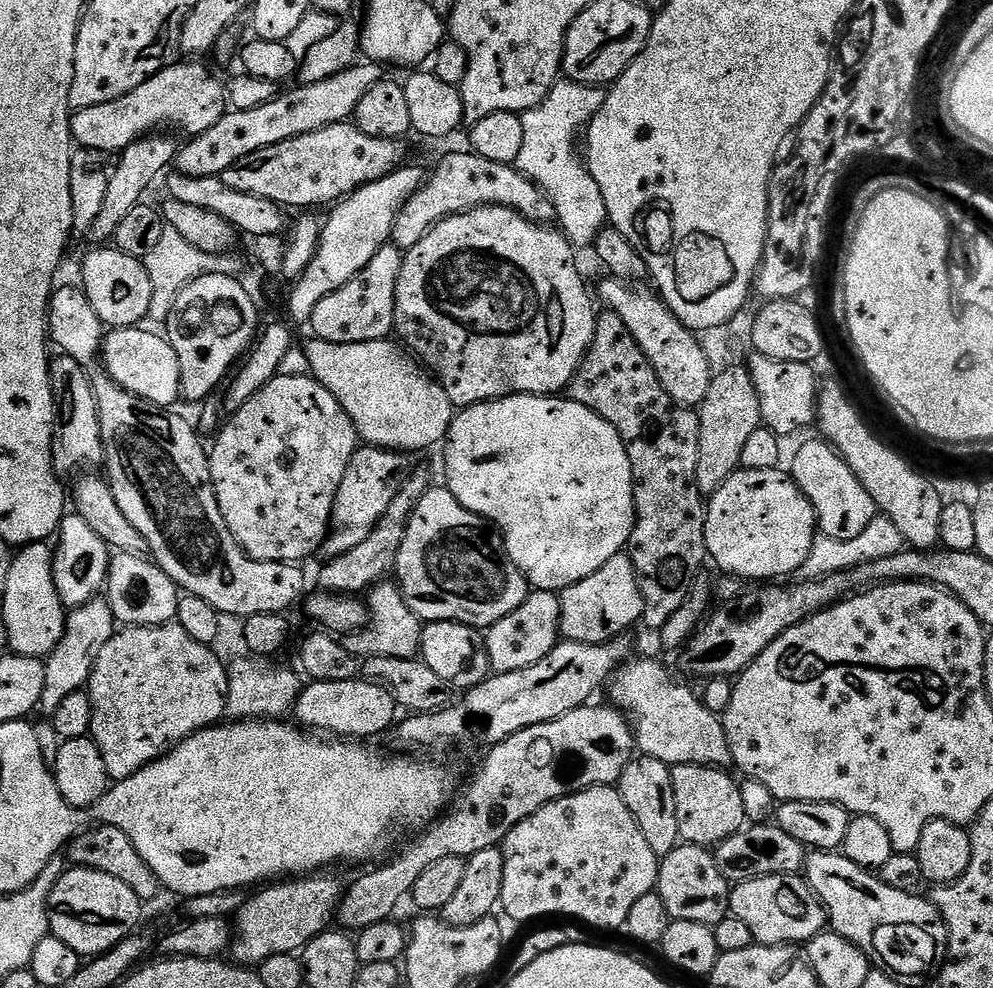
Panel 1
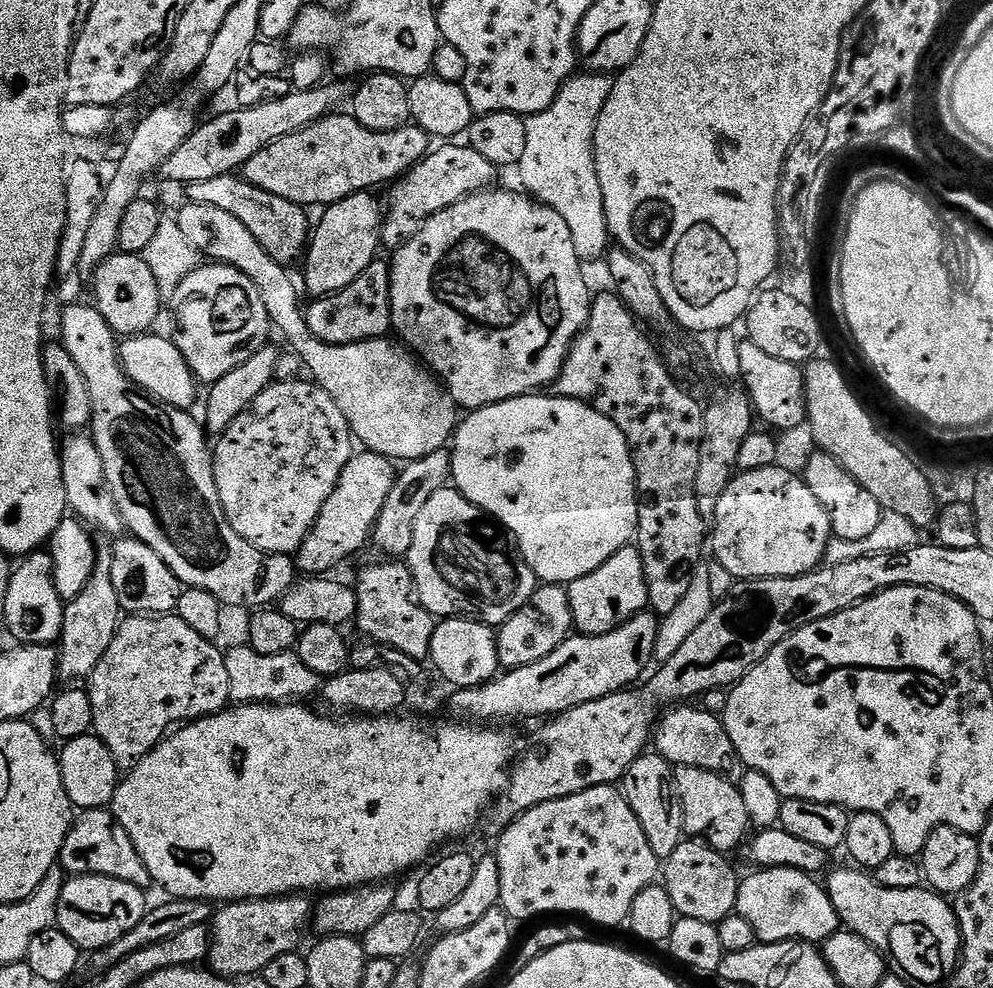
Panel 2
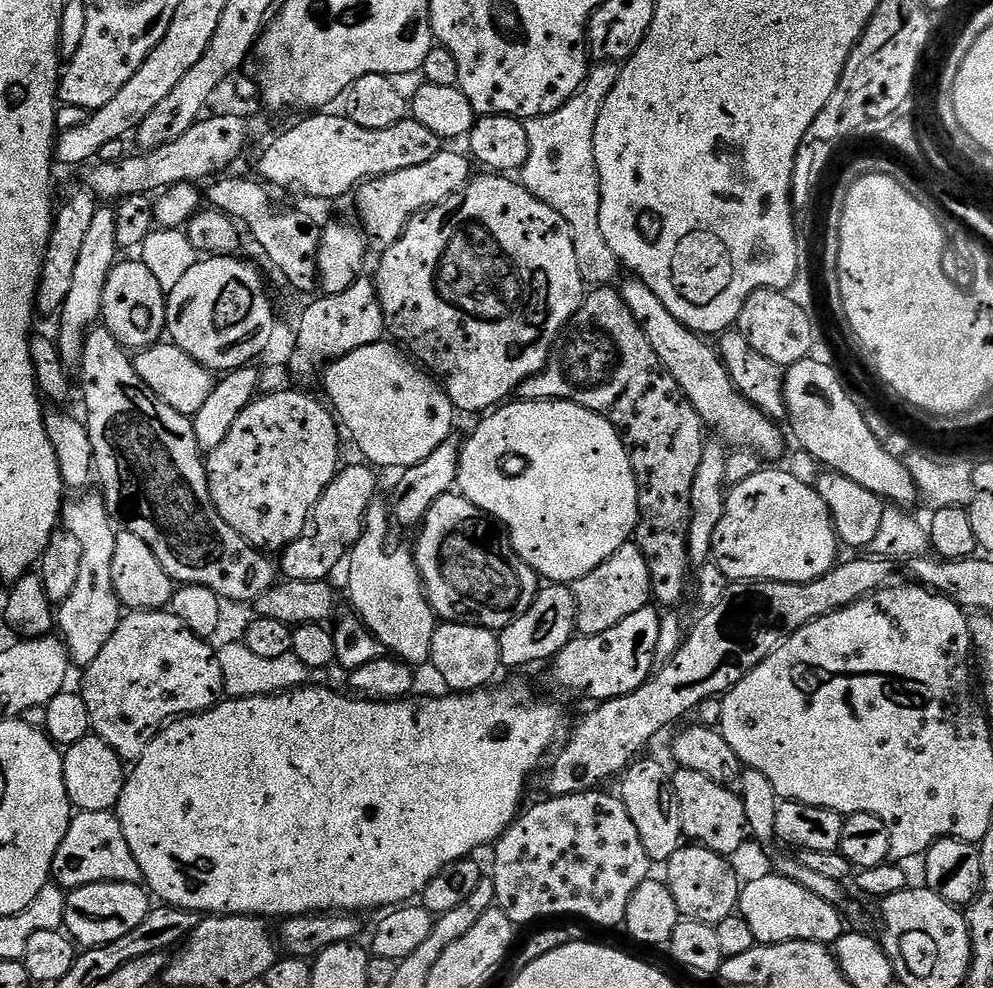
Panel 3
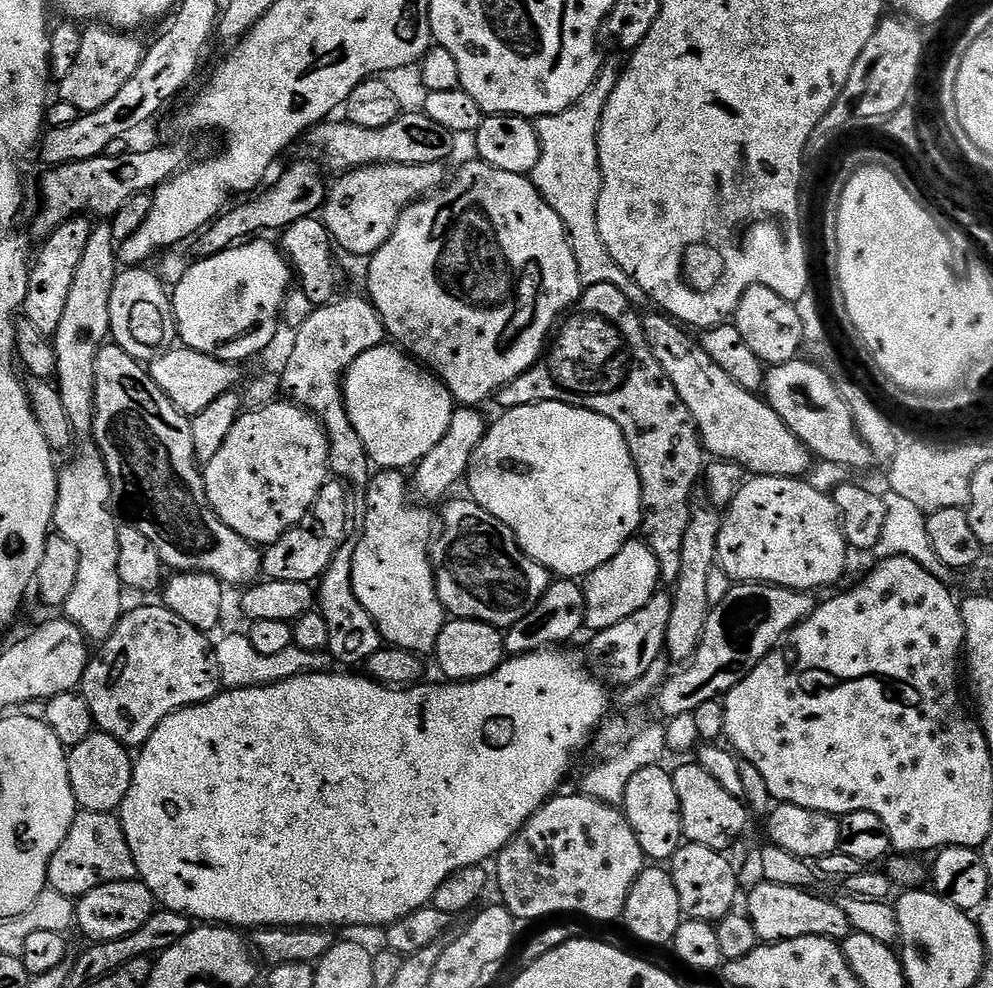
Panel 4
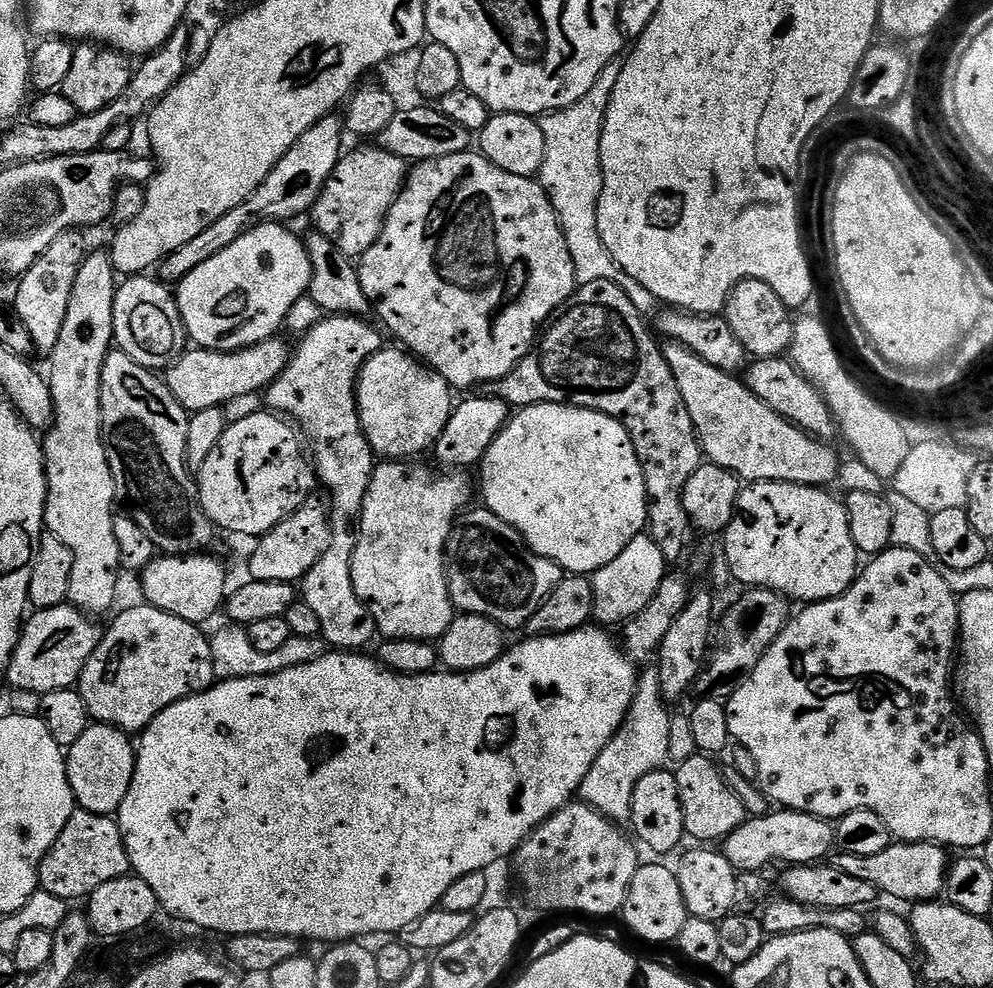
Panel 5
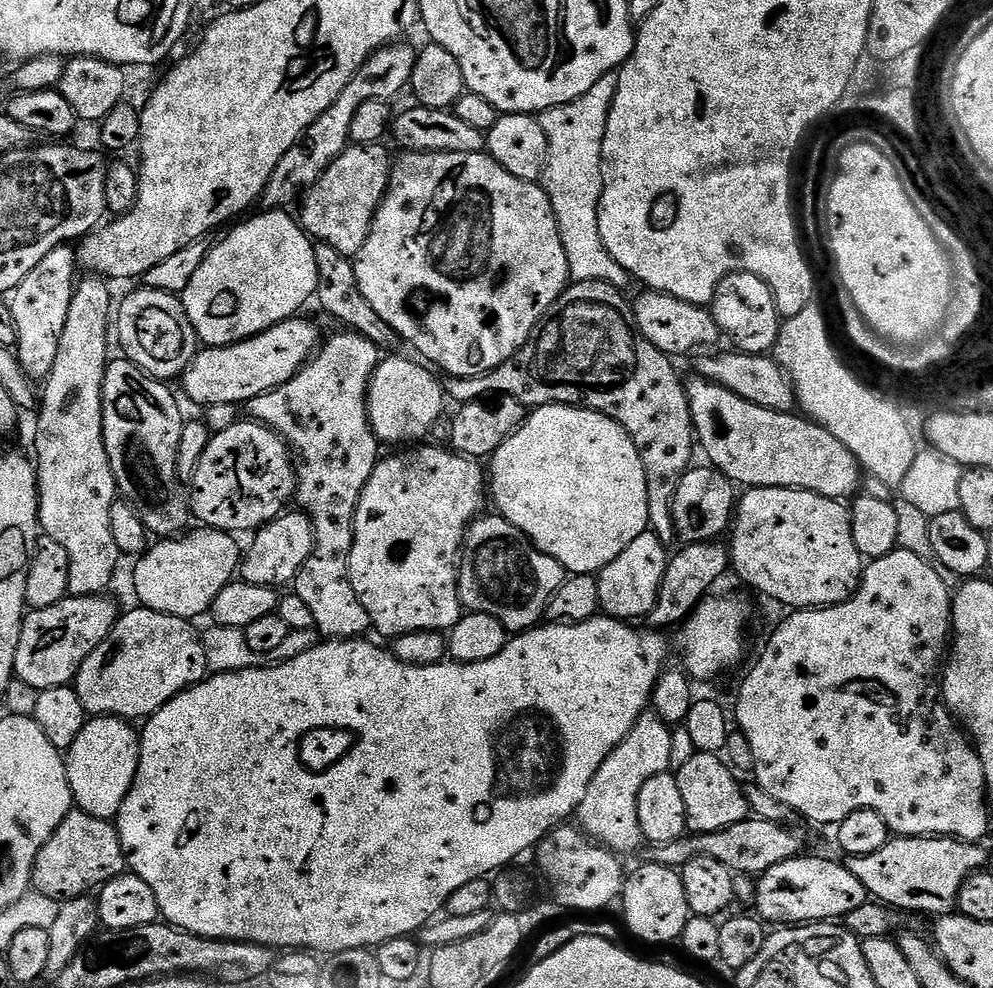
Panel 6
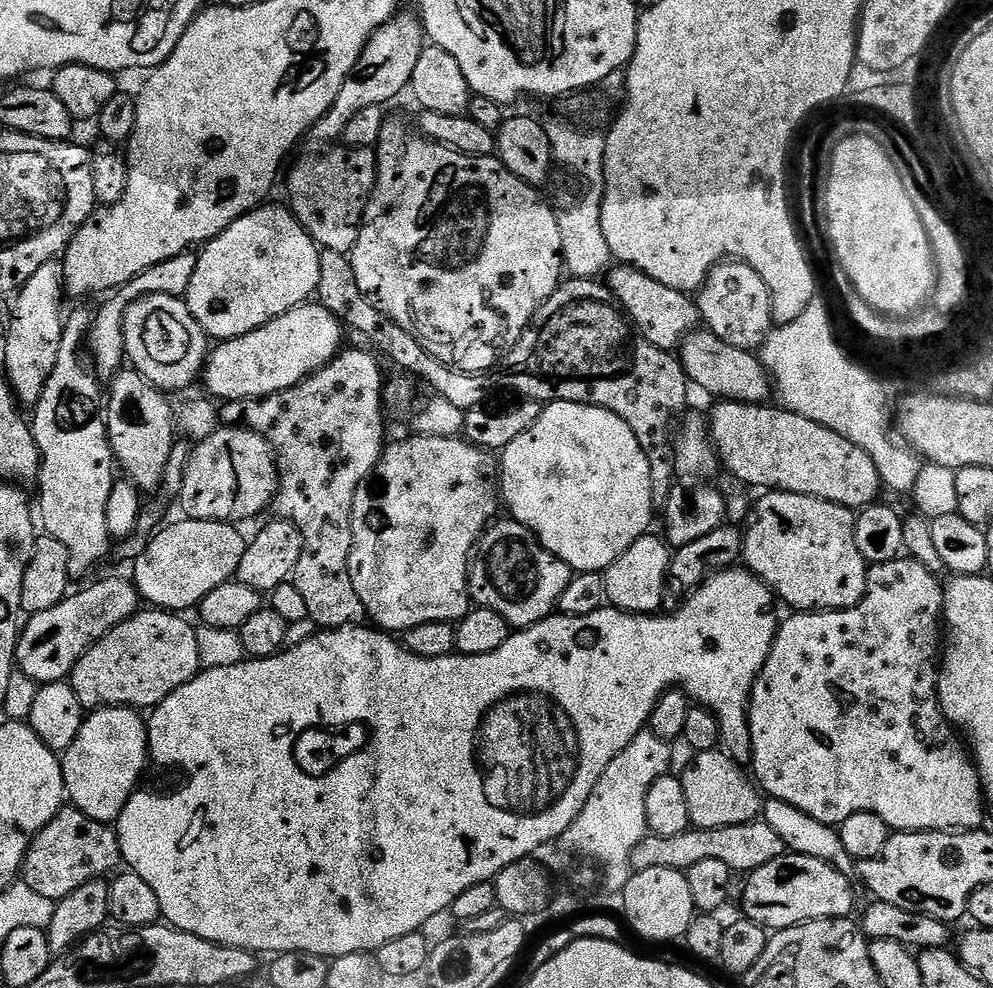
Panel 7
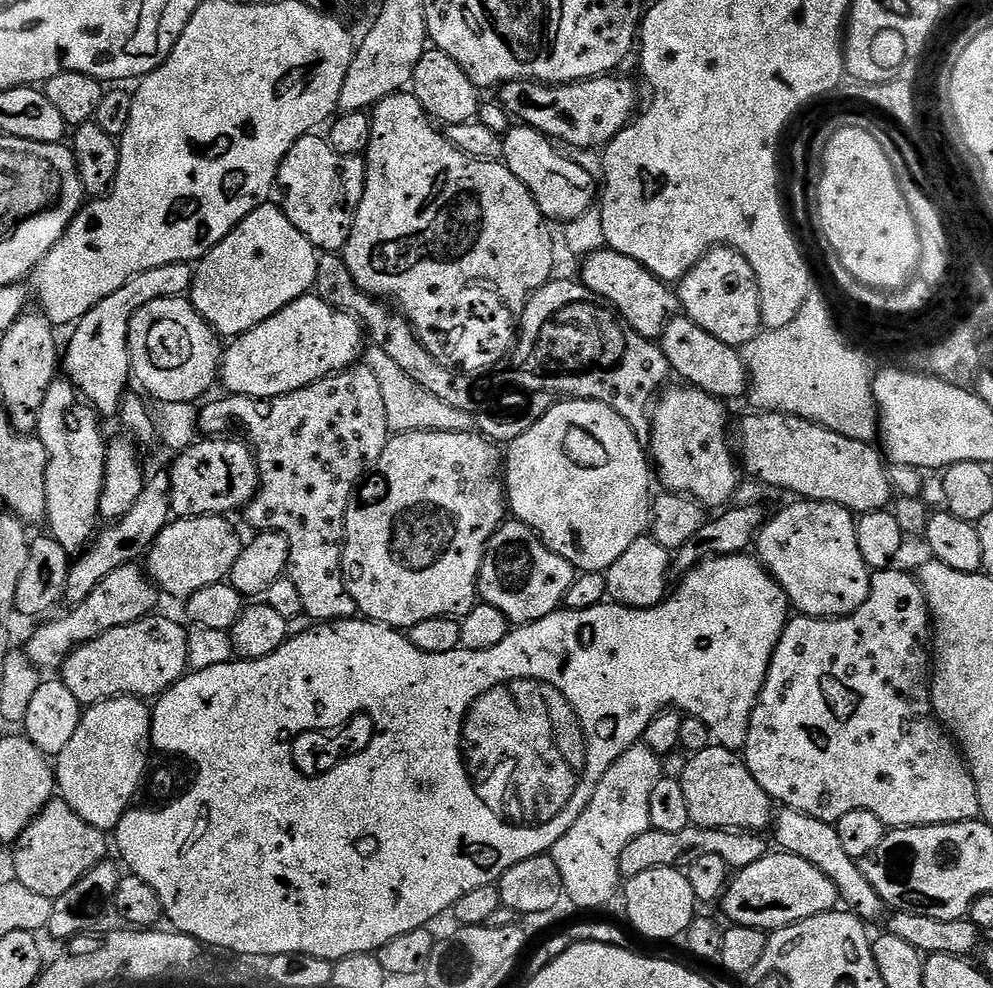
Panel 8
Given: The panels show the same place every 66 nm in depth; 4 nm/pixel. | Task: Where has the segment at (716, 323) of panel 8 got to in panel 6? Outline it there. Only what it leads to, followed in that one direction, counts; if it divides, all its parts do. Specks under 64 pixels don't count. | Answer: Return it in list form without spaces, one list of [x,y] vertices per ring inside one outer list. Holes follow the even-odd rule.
[[[732,272],[726,278],[722,278],[710,310],[714,314],[714,322],[718,322],[721,333],[727,339],[729,336],[739,351],[762,356],[775,349],[776,339],[780,337],[782,317],[770,286],[762,282],[760,276],[749,272]]]

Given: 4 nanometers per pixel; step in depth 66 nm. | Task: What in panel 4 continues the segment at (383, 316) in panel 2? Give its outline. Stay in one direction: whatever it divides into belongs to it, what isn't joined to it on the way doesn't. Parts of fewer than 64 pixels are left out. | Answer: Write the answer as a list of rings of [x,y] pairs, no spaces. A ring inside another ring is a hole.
[[[363,295],[343,296],[330,304],[313,307],[312,313],[301,322],[288,352],[288,365],[282,369],[282,392],[291,403],[300,405],[320,420],[328,435],[329,469],[349,485],[364,486],[370,479],[370,461],[344,405],[344,375],[356,358],[383,345],[386,333],[371,300]]]

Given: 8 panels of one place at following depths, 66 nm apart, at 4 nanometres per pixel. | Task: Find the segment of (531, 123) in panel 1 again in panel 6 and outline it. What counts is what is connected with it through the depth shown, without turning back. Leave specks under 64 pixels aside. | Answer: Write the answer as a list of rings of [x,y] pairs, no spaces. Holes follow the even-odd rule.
[[[619,71],[610,74],[602,74],[582,98],[578,98],[569,104],[548,108],[539,113],[538,119],[542,126],[542,134],[546,134],[548,143],[548,160],[544,164],[542,187],[544,193],[550,198],[550,206],[554,210],[554,218],[558,222],[558,234],[562,238],[562,250],[566,250],[566,262],[568,263],[569,277],[575,283],[582,282],[606,282],[610,286],[621,290],[628,290],[634,284],[632,276],[606,250],[602,242],[602,234],[598,230],[598,210],[600,199],[604,189],[602,178],[602,138],[606,138],[606,122],[614,102],[614,94],[618,94]]]

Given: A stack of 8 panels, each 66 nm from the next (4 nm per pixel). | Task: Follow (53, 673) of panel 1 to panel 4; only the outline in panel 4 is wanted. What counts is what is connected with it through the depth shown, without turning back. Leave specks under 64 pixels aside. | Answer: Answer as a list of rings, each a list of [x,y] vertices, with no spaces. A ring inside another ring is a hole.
[[[92,442],[78,448],[71,453],[72,461],[59,469],[58,494],[52,515],[55,531],[78,550],[78,579],[62,612],[67,620],[78,626],[78,630],[82,630],[85,640],[103,642],[114,634],[126,611],[126,589],[118,574],[118,520],[112,517],[112,483],[102,454]]]

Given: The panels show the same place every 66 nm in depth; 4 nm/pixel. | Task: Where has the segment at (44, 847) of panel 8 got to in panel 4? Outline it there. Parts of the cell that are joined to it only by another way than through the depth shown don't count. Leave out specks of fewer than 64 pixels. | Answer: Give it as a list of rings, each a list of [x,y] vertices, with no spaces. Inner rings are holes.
[[[83,810],[77,811],[77,813],[73,820],[71,817],[70,823],[67,825],[62,838],[62,846],[58,846],[58,850],[54,850],[54,854],[50,858],[48,887],[58,890],[58,894],[79,898],[98,886],[137,879],[134,854],[130,854],[130,846],[126,842],[126,834],[120,825],[119,815],[110,812],[86,812]]]

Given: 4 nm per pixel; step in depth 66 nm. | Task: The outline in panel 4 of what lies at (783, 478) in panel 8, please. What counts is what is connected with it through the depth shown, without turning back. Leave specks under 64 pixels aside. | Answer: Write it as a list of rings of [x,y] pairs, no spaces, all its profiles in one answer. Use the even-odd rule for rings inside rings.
[[[667,314],[643,317],[646,342],[654,350],[654,358],[662,362],[666,378],[674,382],[678,398],[686,402],[686,410],[700,431],[700,443],[709,457],[716,460],[728,460],[740,464],[745,473],[758,476],[794,476],[805,475],[814,457],[808,447],[774,414],[767,400],[757,393],[746,390],[702,350],[695,335],[689,334],[677,321]]]

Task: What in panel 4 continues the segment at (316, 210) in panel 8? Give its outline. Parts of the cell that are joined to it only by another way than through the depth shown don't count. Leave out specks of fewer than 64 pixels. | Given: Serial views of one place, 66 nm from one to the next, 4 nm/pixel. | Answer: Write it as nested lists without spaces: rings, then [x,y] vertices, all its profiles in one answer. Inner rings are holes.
[[[443,163],[438,164],[423,164],[422,166],[406,166],[405,164],[364,164],[360,168],[353,168],[352,171],[346,172],[335,177],[336,181],[331,181],[330,187],[326,192],[326,199],[324,201],[324,207],[322,209],[322,219],[326,230],[332,236],[335,247],[340,248],[344,252],[349,252],[352,256],[364,256],[363,258],[370,258],[378,251],[382,246],[386,246],[386,242],[390,238],[390,234],[394,234],[394,226],[398,222],[400,215],[408,209],[412,204],[416,203],[418,200],[423,200],[432,195],[433,192],[438,188],[443,188],[446,183],[446,172],[444,176]]]

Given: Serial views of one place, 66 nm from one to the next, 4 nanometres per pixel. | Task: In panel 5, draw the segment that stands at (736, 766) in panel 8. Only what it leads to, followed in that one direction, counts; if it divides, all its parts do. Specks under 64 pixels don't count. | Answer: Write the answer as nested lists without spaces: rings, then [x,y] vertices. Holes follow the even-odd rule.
[[[697,754],[684,761],[675,769],[678,782],[678,798],[682,798],[684,830],[696,842],[720,842],[738,826],[742,826],[746,813],[738,794],[734,794],[720,768],[711,764],[709,757]]]

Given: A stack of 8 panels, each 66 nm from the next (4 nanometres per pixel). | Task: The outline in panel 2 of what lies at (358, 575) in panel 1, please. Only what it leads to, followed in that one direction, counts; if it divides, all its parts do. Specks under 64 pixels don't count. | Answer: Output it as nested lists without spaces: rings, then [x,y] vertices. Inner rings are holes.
[[[445,449],[434,451],[421,460],[409,461],[399,471],[390,490],[390,498],[386,498],[386,506],[382,506],[382,514],[378,514],[378,522],[372,530],[371,543],[376,544],[377,550],[384,555],[381,557],[407,557],[410,542],[414,542],[414,522],[418,522],[418,514],[429,498],[447,485],[450,477],[451,453]]]

